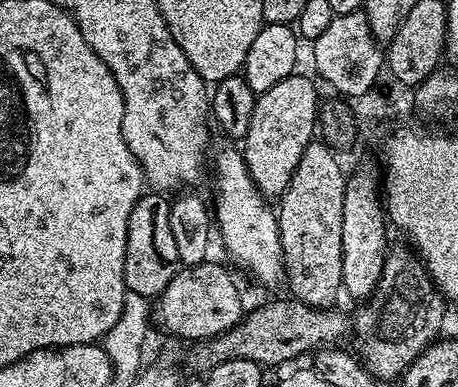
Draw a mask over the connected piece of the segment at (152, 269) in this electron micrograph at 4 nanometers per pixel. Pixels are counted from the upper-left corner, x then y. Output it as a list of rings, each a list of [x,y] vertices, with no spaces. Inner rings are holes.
[[[146,193],[136,201],[132,217],[128,217],[128,241],[124,253],[124,281],[126,290],[153,301],[168,289],[168,281],[180,269],[176,240],[172,237],[170,220],[171,200],[162,193]]]

